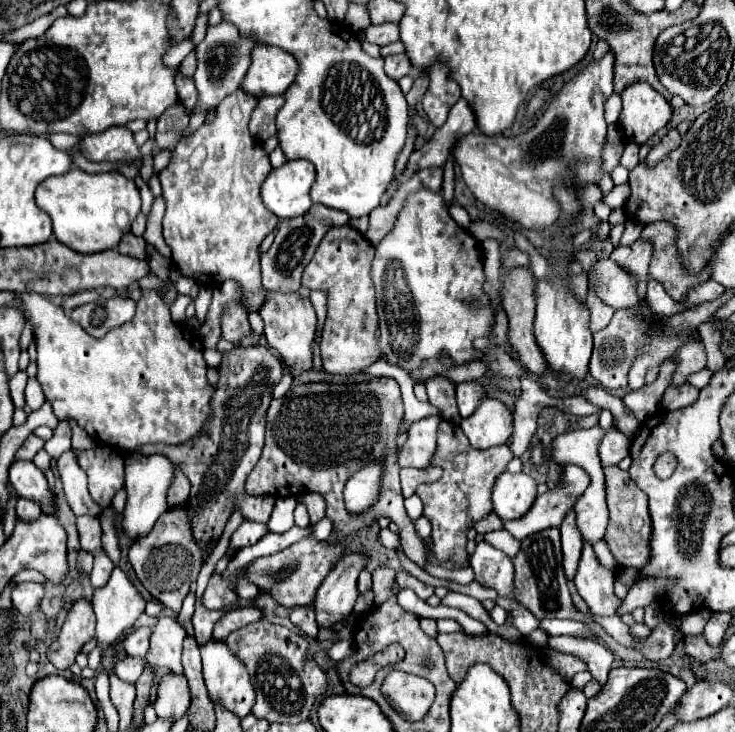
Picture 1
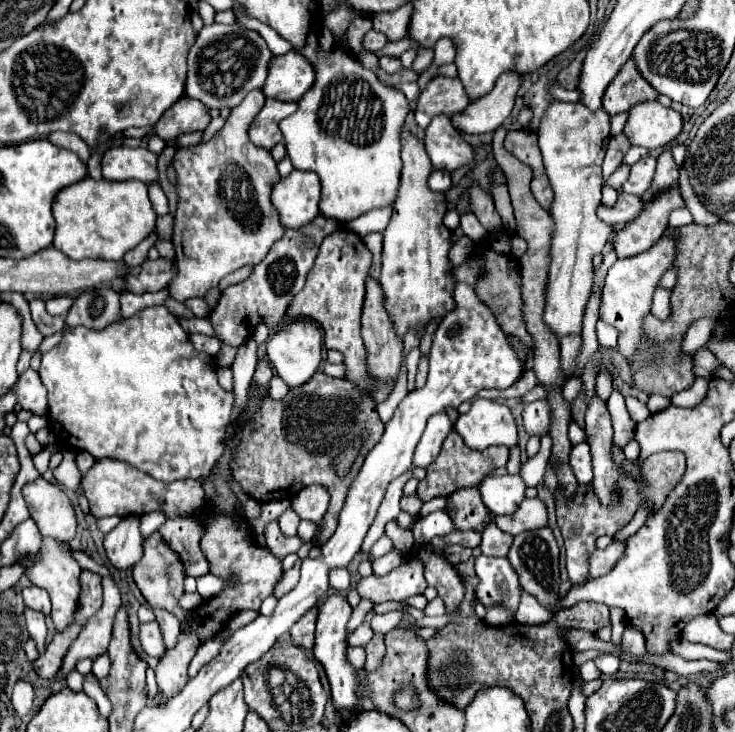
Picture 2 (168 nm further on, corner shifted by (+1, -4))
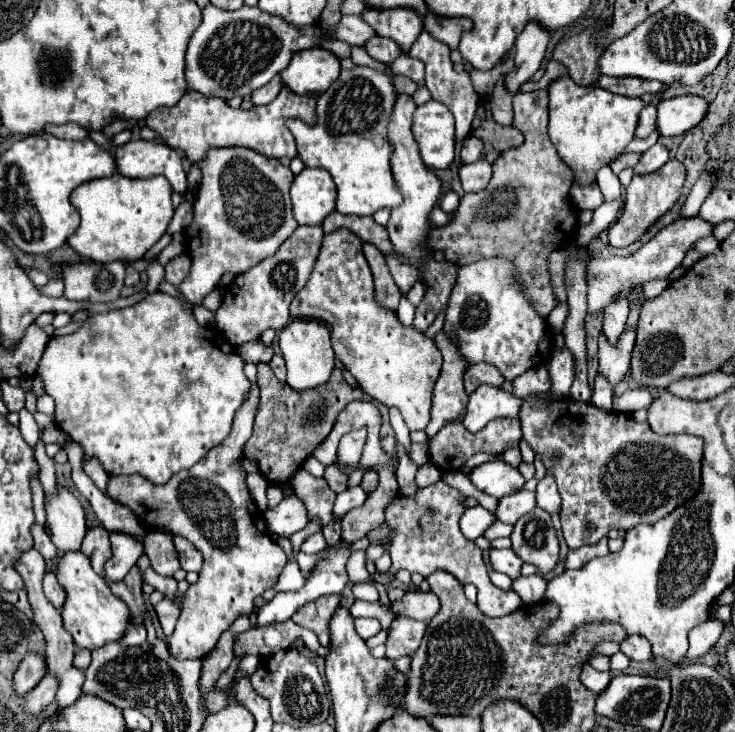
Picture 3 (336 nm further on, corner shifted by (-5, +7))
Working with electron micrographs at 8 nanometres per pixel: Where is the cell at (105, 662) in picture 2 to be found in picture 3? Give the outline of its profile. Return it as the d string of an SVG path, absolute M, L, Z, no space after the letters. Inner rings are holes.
M136 625L136 627L128 629L128 635L124 635L124 639L120 643L130 647L130 645L142 645L144 641L146 641L146 627L144 625Z

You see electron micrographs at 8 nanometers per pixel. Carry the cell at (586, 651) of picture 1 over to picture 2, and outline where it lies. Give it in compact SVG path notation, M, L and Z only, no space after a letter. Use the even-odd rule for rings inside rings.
M600 654L600 656L594 658L594 664L604 676L612 676L618 670L620 660L616 656L610 656L610 654Z

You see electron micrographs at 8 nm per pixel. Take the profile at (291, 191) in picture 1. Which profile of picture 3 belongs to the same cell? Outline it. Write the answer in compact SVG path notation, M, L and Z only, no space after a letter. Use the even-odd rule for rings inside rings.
M306 167L294 177L290 195L298 225L322 225L336 207L336 185L324 169Z

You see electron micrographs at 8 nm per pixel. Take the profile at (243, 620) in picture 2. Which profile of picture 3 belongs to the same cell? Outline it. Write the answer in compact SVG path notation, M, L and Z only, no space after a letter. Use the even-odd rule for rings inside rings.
M240 617L236 621L236 625L232 625L222 637L220 641L216 643L216 647L212 649L212 653L208 653L204 659L202 659L202 671L199 679L199 691L201 696L202 707L207 711L206 704L204 703L204 693L218 681L218 677L222 675L222 671L228 669L230 661L234 659L234 653L232 653L232 641L234 641L234 633L240 633L240 631L246 631L250 627L250 621L248 617Z

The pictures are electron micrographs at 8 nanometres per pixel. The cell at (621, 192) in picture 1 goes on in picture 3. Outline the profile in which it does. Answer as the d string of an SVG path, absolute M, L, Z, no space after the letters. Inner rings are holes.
M656 143L656 145L650 147L646 153L640 155L634 171L636 171L638 175L652 173L652 171L658 171L666 161L668 161L668 149L666 149L662 143Z

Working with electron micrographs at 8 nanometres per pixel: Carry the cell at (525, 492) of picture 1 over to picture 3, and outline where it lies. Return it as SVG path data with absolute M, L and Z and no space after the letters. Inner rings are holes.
M500 459L474 467L468 477L478 491L496 499L516 493L524 487L524 477L520 475L520 471Z

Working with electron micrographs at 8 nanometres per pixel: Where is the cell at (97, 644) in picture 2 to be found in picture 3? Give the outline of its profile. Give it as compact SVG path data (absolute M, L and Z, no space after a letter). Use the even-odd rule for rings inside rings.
M46 675L46 677L36 685L36 689L32 689L32 691L24 697L24 711L30 713L30 715L42 713L42 711L54 701L56 685L58 685L56 677Z

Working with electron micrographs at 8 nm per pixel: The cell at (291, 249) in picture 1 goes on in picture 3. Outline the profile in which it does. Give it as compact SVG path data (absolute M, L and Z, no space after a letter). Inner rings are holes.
M298 227L292 237L268 259L254 265L226 287L220 309L216 311L216 329L232 345L260 339L266 329L284 329L290 321L290 301L306 285L322 245L322 227Z

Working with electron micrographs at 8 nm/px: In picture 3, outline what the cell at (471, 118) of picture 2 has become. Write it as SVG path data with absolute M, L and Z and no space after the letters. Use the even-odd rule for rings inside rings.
M534 21L524 27L514 45L516 69L506 75L506 87L510 93L518 93L518 87L538 71L548 47L548 39L550 31L540 29L540 25L536 25Z

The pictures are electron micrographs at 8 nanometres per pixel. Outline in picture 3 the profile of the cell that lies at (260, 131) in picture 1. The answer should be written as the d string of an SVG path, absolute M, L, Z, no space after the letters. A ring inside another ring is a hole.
M282 87L278 97L262 107L232 109L226 101L204 97L196 91L186 91L174 107L158 107L146 117L146 127L156 131L158 139L172 149L178 149L192 165L206 159L208 149L216 147L248 147L264 157L282 159L296 157L296 141L286 127L290 117L304 119L306 125L316 125L316 97L302 97L288 87Z

